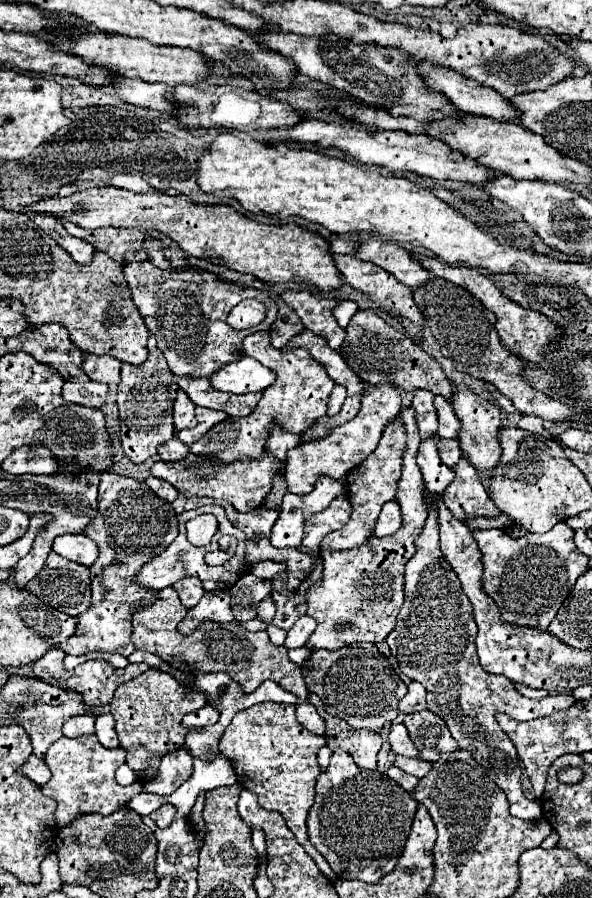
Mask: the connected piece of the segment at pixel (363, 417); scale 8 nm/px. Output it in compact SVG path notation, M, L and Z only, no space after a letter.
M392 383L364 385L360 411L352 421L334 427L322 439L312 439L312 441L300 443L298 447L288 451L286 465L284 465L284 477L288 483L288 491L296 493L296 495L306 495L312 491L314 481L320 475L330 475L334 479L342 479L350 469L354 469L358 463L362 463L376 449L376 445L382 437L382 431L386 429L388 423L392 423L398 417L400 409L402 409L402 405L400 405L398 387L394 387Z

